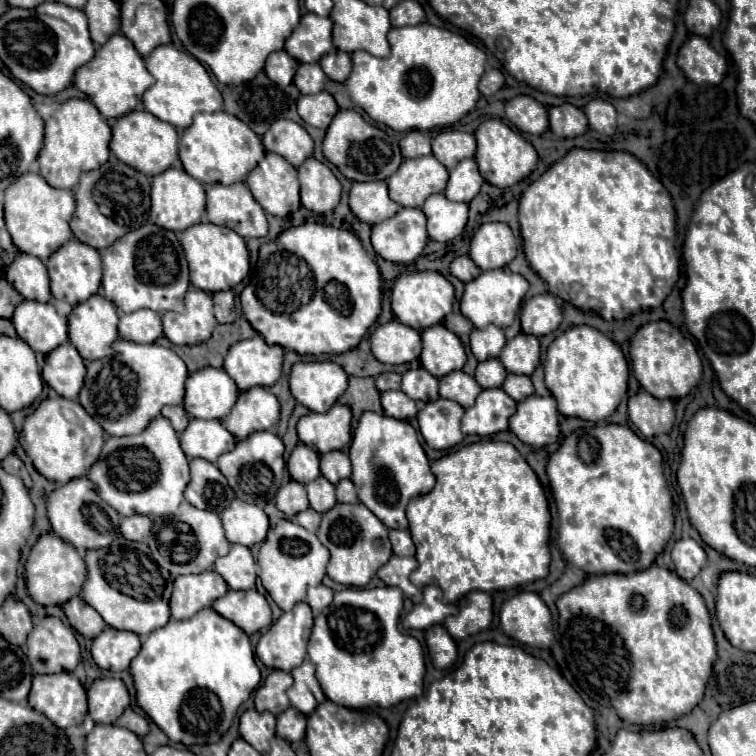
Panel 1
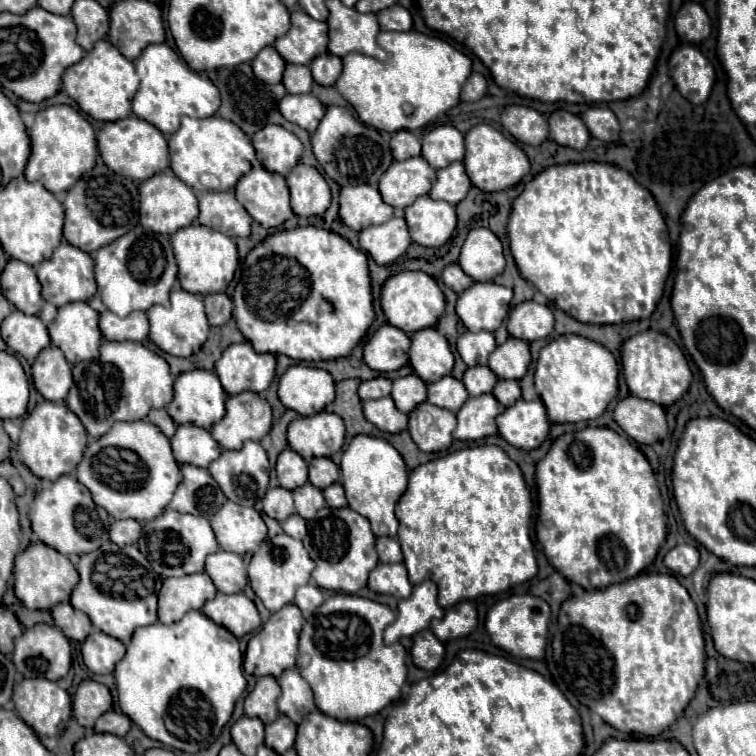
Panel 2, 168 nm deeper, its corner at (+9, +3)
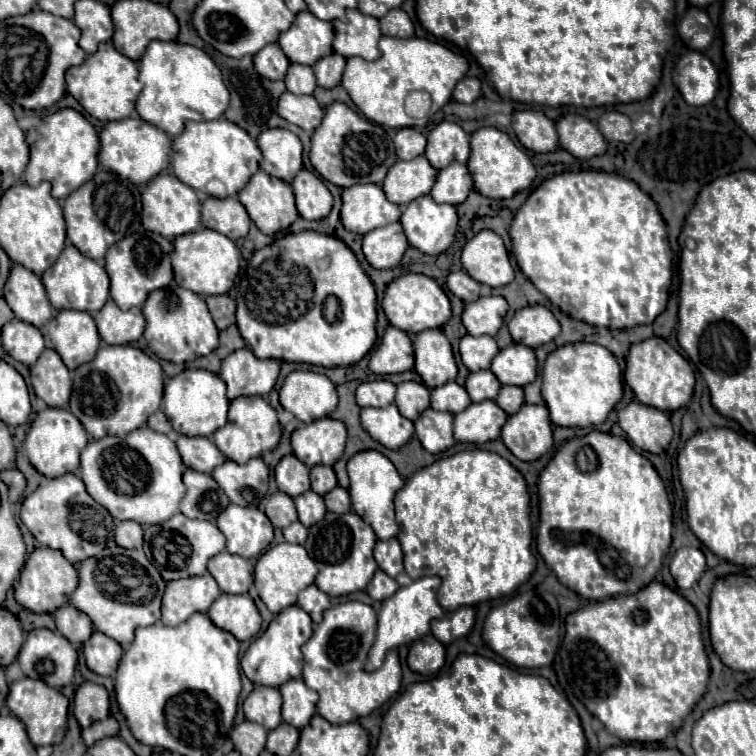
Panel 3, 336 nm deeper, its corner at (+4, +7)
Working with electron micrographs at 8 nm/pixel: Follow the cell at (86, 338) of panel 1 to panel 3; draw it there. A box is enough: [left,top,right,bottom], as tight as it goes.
[48,309,100,371]

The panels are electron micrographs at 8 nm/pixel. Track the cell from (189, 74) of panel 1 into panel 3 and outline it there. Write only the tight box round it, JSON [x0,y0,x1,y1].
[136,41,230,123]

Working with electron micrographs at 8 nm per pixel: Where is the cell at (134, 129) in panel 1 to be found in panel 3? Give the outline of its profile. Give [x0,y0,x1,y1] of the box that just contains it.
[98,119,172,185]

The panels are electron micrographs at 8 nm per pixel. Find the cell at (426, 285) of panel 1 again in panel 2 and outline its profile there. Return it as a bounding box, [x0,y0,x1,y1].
[381,271,445,333]

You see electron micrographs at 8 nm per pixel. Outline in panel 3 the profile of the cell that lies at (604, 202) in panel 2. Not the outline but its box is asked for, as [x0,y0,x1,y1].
[510,171,672,329]

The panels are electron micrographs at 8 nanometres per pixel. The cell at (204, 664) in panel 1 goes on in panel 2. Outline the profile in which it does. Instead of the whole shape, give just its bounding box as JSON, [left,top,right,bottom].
[113,611,247,753]

